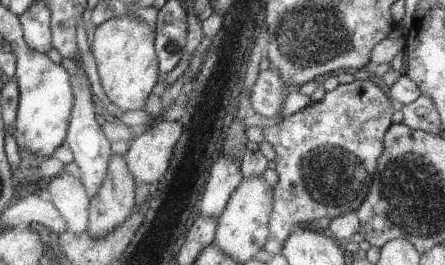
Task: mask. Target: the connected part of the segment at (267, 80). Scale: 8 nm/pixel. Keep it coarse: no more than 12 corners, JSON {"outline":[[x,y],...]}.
{"outline":[[260,71],[249,92],[251,108],[274,117],[288,87],[278,71]]}

